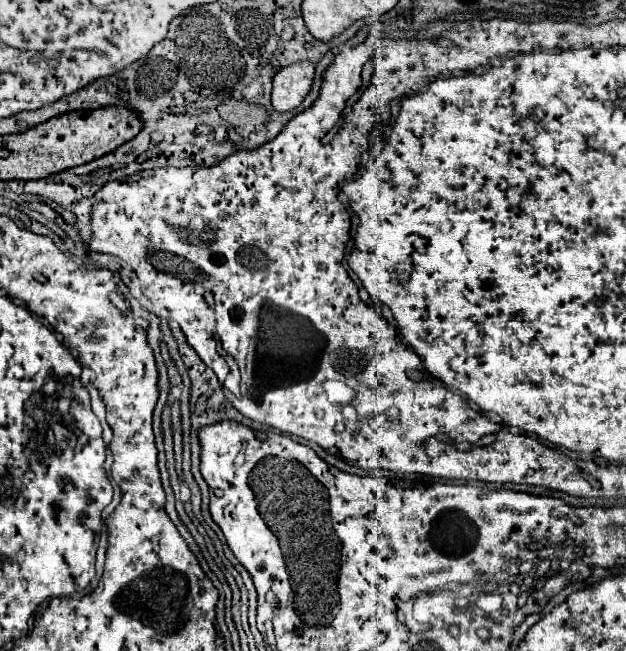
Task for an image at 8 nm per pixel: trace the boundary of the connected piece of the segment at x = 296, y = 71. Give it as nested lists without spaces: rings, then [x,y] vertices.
[[[294,62],[292,66],[284,66],[276,72],[274,76],[274,94],[272,94],[272,104],[274,104],[274,110],[278,112],[288,112],[288,110],[294,110],[302,100],[304,96],[308,94],[310,90],[310,84],[312,84],[312,78],[314,78],[314,62]]]

